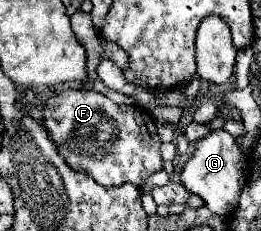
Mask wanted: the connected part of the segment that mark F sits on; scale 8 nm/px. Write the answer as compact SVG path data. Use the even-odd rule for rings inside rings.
M64 90L62 94L52 96L44 108L44 128L48 130L50 140L56 144L58 154L72 170L90 174L102 186L120 186L124 182L144 186L154 172L162 170L160 140L156 128L148 130L148 122L152 122L152 118L146 110L138 106L118 106L94 90Z

